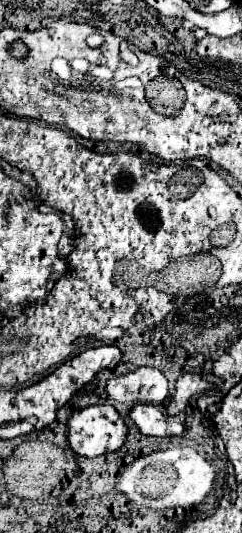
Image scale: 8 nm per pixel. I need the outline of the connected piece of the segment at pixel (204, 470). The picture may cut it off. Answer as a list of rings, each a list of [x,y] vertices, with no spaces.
[[[173,447],[135,459],[133,465],[127,467],[119,477],[117,489],[131,501],[149,509],[191,509],[207,497],[207,493],[213,489],[213,481],[215,469],[195,449]]]

